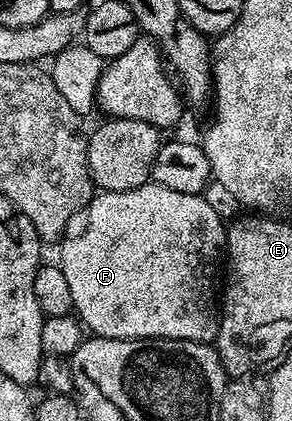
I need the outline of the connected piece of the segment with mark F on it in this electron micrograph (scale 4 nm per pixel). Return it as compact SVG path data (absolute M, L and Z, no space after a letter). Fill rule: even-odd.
M156 183L145 184L136 190L124 190L123 192L99 191L85 209L86 225L82 233L75 238L74 244L70 238L63 239L62 260L60 267L64 278L68 282L68 290L72 290L72 302L77 319L93 335L104 338L120 338L121 340L149 340L161 338L164 340L197 340L210 342L217 337L218 322L220 319L219 309L216 307L216 288L214 292L214 275L218 272L218 259L221 261L226 247L227 225L222 224L218 212L206 201L205 195L180 194L180 190L168 190L168 186L160 186Z

